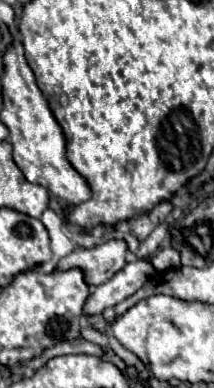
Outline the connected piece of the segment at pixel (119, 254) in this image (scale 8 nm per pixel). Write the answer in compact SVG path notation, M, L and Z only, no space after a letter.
M110 239L96 247L80 247L66 255L56 269L72 269L80 267L86 273L86 283L90 285L102 285L106 283L116 271L120 271L126 265L126 253L128 245L120 239Z

